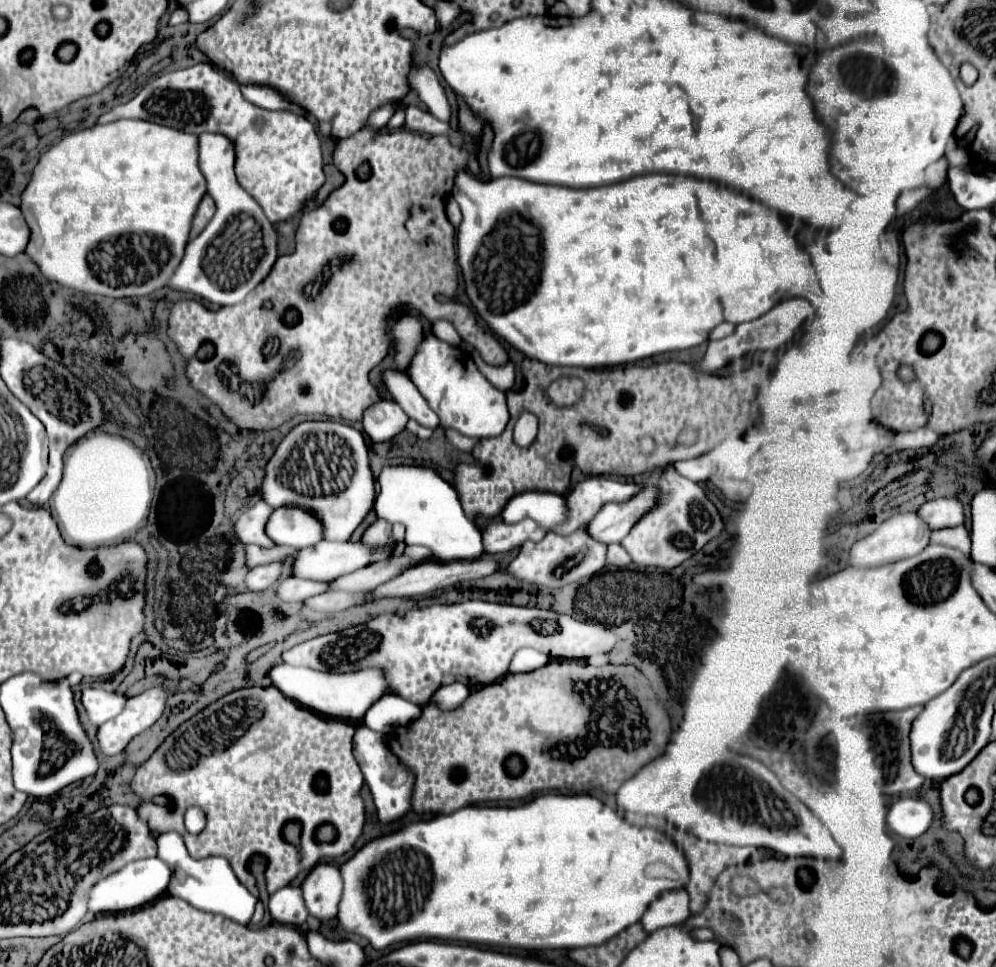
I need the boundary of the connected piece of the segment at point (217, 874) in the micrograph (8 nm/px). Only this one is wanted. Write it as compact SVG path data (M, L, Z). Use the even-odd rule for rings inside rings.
M161 833L157 837L159 843L159 853L157 857L165 859L165 863L169 863L169 867L173 867L173 883L169 885L169 893L187 903L191 903L193 907L201 909L201 911L211 911L211 913L221 913L227 919L233 919L237 923L247 925L253 911L255 911L255 903L257 897L253 897L243 883L239 883L239 879L235 877L229 861L225 857L209 857L209 859L193 859L187 853L187 847L183 843L183 837L179 833Z

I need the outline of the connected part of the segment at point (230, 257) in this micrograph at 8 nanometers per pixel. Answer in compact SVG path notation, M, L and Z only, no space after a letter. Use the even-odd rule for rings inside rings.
M215 133L199 135L199 167L207 179L207 191L215 199L217 213L209 221L209 225L201 231L201 235L189 241L185 257L167 285L177 291L199 295L209 303L221 307L243 301L247 293L253 291L269 275L277 259L277 231L273 223L267 217L263 217L261 205L245 189L241 189L241 185L235 179L233 165L235 165L235 145L231 139ZM225 235L231 235L231 243L223 245L223 249L219 251L223 255L219 255L219 259L207 261L213 239ZM233 235L245 235L245 241L235 251L233 251ZM207 263L217 263L217 265L207 265Z

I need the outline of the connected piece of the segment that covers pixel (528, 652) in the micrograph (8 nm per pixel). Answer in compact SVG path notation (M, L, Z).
M519 649L513 655L509 673L529 673L529 671L535 671L537 667L543 667L547 661L549 661L549 657L535 649Z

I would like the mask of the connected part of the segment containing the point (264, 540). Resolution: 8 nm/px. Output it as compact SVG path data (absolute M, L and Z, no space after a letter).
M265 501L255 503L251 509L247 509L247 511L239 517L239 521L237 521L237 525L235 525L237 537L239 537L243 543L255 543L255 545L259 545L259 547L275 547L275 543L273 543L267 535L265 535L265 537L253 537L253 535L257 535L257 533L265 533L265 525L267 525L271 513L273 513L273 507L267 505Z

